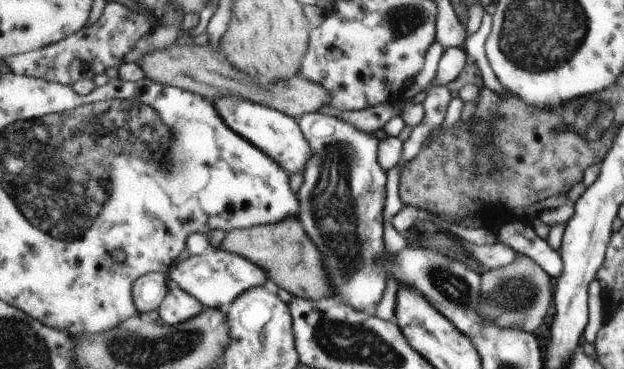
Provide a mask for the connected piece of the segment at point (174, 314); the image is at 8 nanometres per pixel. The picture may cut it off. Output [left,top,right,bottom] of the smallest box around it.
[159,285,205,326]

